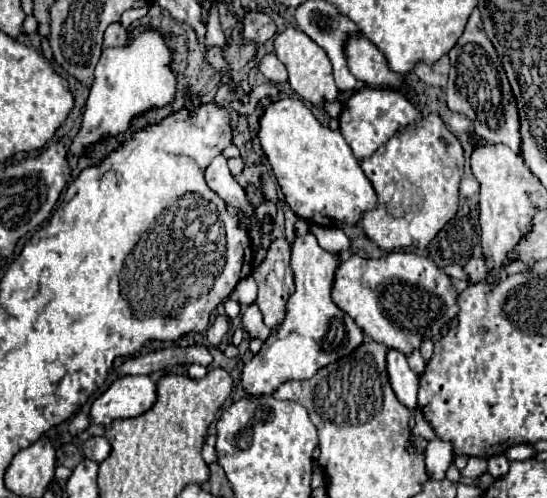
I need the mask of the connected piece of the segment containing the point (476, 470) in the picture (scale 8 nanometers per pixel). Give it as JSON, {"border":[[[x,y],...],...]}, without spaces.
{"border":[[[469,458],[467,466],[461,470],[461,474],[481,474],[481,472],[487,472],[487,460],[485,458]]]}

